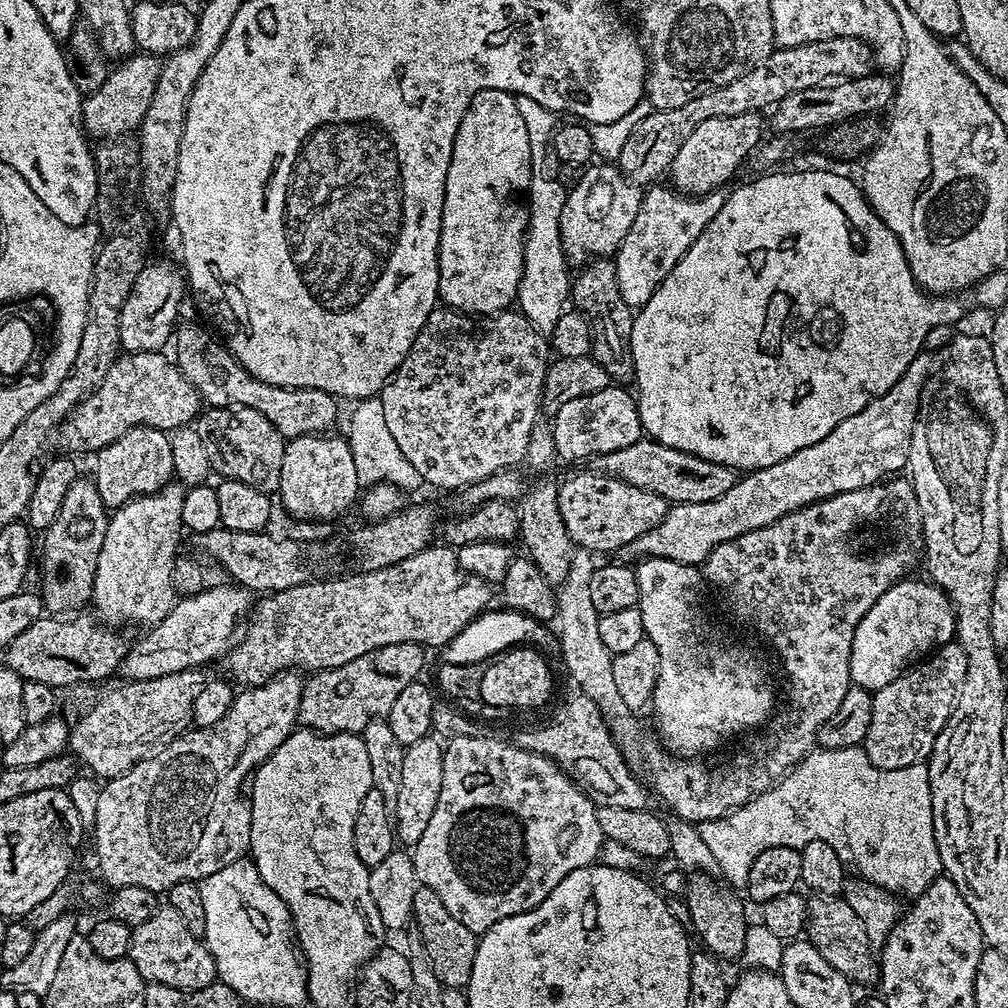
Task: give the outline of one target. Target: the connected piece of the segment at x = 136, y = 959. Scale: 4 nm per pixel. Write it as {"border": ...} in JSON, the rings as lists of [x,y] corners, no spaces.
{"border":[[[167,906],[157,907],[156,912],[142,922],[142,926],[132,929],[127,959],[134,962],[138,974],[148,984],[180,988],[183,992],[205,988],[217,979],[211,950],[201,937],[190,934],[182,914]]]}

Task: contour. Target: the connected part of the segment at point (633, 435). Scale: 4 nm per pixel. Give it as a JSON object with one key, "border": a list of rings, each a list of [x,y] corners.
{"border":[[[609,386],[606,390],[598,390],[598,394],[586,394],[582,398],[574,398],[574,402],[566,402],[551,417],[550,423],[554,434],[556,455],[561,461],[591,461],[593,456],[605,456],[612,450],[622,450],[622,446],[630,446],[642,439],[640,411],[636,409],[636,398],[624,386]]]}

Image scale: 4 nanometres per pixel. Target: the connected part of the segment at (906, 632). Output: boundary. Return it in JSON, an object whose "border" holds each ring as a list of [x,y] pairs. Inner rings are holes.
{"border":[[[905,578],[890,586],[890,590],[886,590],[886,594],[882,594],[882,598],[878,598],[878,602],[870,606],[870,610],[866,610],[866,618],[858,622],[858,630],[854,630],[854,642],[850,646],[850,678],[855,687],[866,688],[874,694],[882,686],[890,686],[894,678],[909,671],[937,645],[953,643],[956,635],[956,612],[948,600],[948,595],[927,579],[912,579]]]}

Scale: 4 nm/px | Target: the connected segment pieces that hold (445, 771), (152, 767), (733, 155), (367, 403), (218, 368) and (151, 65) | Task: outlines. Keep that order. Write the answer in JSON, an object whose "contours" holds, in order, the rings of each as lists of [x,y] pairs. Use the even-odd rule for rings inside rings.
{"contours":[[[[483,734],[478,737],[454,737],[447,741],[444,749],[444,761],[442,762],[442,791],[438,794],[438,806],[434,806],[434,814],[430,823],[426,825],[422,838],[418,838],[415,848],[410,855],[414,862],[416,879],[423,887],[434,890],[438,898],[442,898],[446,910],[466,926],[466,930],[482,934],[494,926],[494,922],[502,922],[502,918],[510,918],[514,914],[529,912],[548,897],[550,890],[566,878],[574,870],[584,868],[588,864],[597,863],[600,847],[604,845],[605,838],[602,834],[602,826],[598,824],[596,813],[598,804],[585,789],[581,788],[572,777],[566,775],[557,764],[542,754],[534,754],[530,750],[524,750],[511,739],[499,740],[496,736]]],[[[289,670],[279,672],[277,676],[267,680],[264,684],[253,684],[237,691],[232,697],[230,710],[226,710],[226,714],[222,714],[222,718],[218,718],[218,722],[214,722],[214,726],[193,727],[183,736],[177,736],[169,744],[163,745],[155,754],[139,760],[133,768],[126,770],[126,774],[116,776],[103,785],[104,789],[96,796],[96,860],[100,863],[100,872],[104,875],[106,883],[112,884],[113,889],[122,886],[146,886],[146,890],[164,894],[167,893],[170,886],[174,886],[178,882],[187,880],[199,882],[210,874],[218,874],[218,870],[222,870],[222,866],[230,866],[230,862],[241,859],[249,851],[252,806],[246,795],[246,785],[249,783],[252,773],[260,767],[262,762],[266,762],[266,758],[270,754],[274,754],[274,750],[278,750],[278,746],[282,746],[282,742],[286,742],[286,738],[297,727],[304,682],[305,677],[299,671]]],[[[758,112],[734,114],[730,118],[706,118],[706,122],[698,125],[694,134],[682,142],[678,154],[674,154],[671,187],[685,196],[705,196],[707,192],[723,189],[723,184],[739,170],[740,163],[752,151],[752,155],[757,151],[764,128],[766,132],[765,117]]],[[[379,398],[361,400],[355,405],[352,417],[348,420],[346,439],[350,446],[350,454],[354,454],[354,470],[358,470],[358,482],[362,486],[373,484],[392,484],[401,490],[421,487],[422,481],[418,470],[410,466],[406,454],[394,442],[390,429],[382,418],[382,402]]],[[[181,323],[174,333],[174,362],[180,367],[186,382],[198,390],[201,401],[207,407],[258,410],[258,414],[267,418],[270,426],[274,426],[274,430],[278,430],[285,441],[299,436],[323,436],[335,429],[332,427],[340,416],[337,397],[326,394],[326,390],[287,388],[262,382],[239,364],[227,343],[217,340],[200,324]]],[[[133,54],[117,64],[120,65],[109,71],[100,89],[82,100],[84,130],[96,142],[118,140],[121,136],[133,135],[139,129],[146,118],[146,110],[150,110],[154,89],[158,87],[158,74],[162,74],[161,57],[151,54]]]]}

